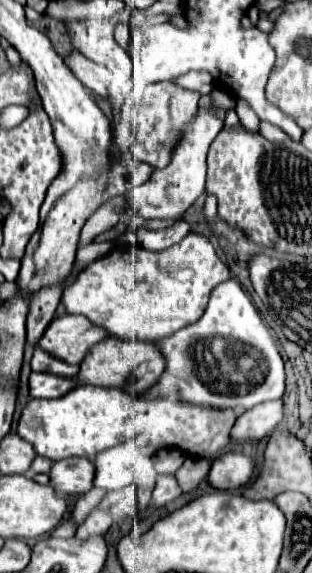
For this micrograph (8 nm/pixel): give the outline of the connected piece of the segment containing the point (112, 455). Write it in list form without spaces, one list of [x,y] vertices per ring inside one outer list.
[[[125,442],[121,446],[109,448],[95,456],[95,486],[103,490],[121,490],[135,484],[137,488],[153,490],[155,468],[149,458],[145,458],[135,442]]]

